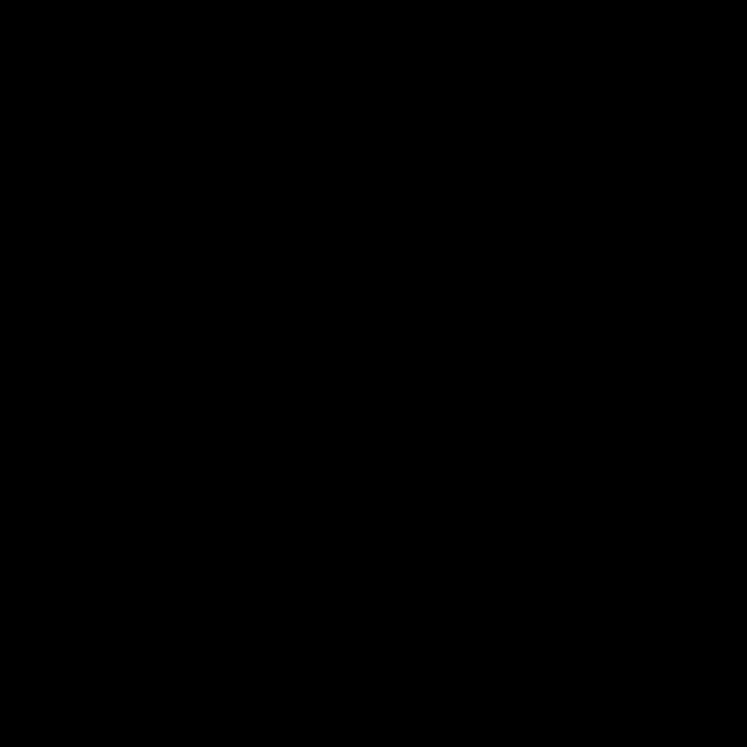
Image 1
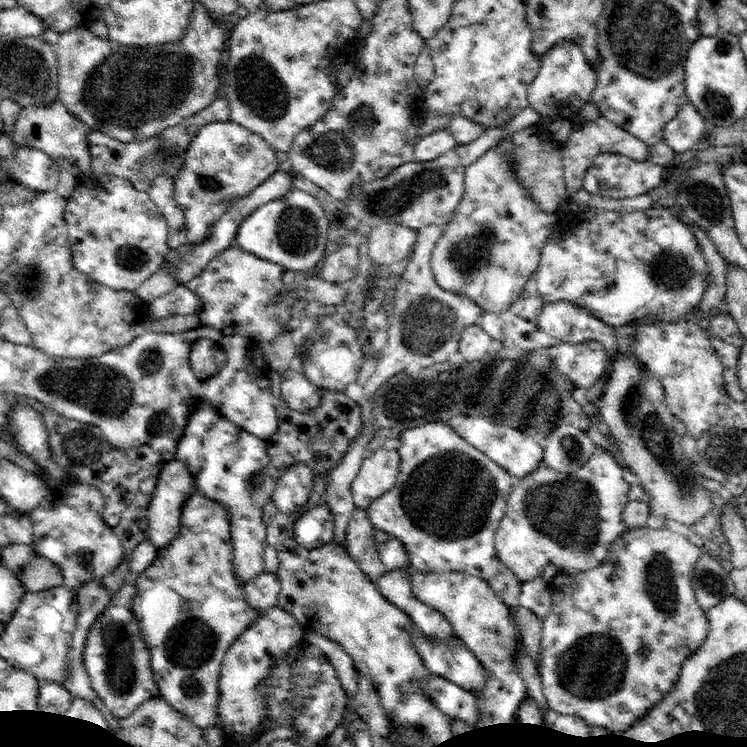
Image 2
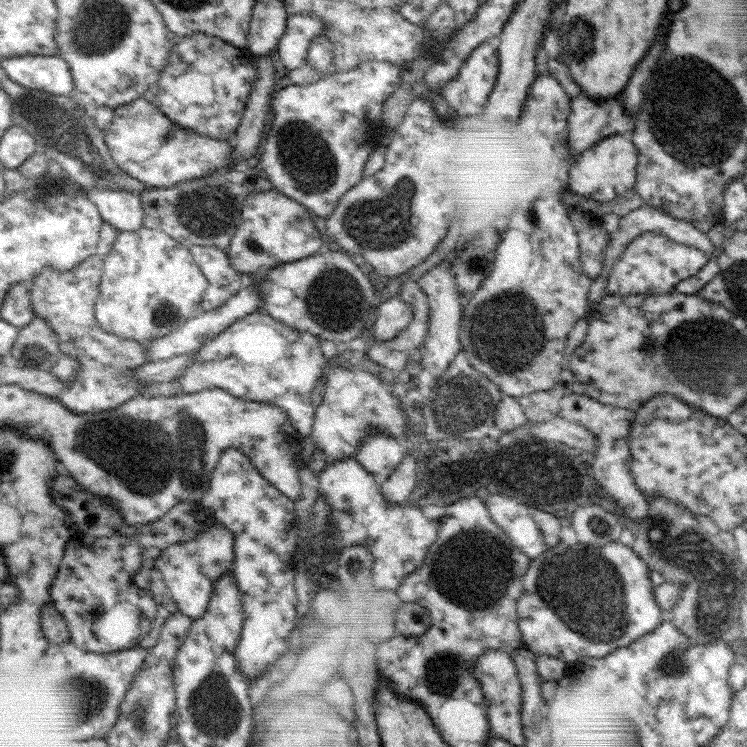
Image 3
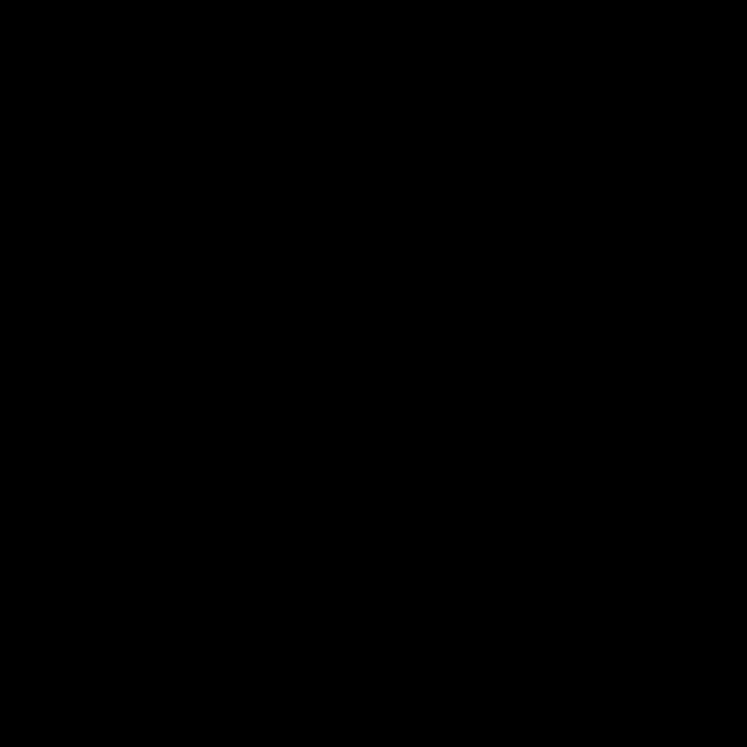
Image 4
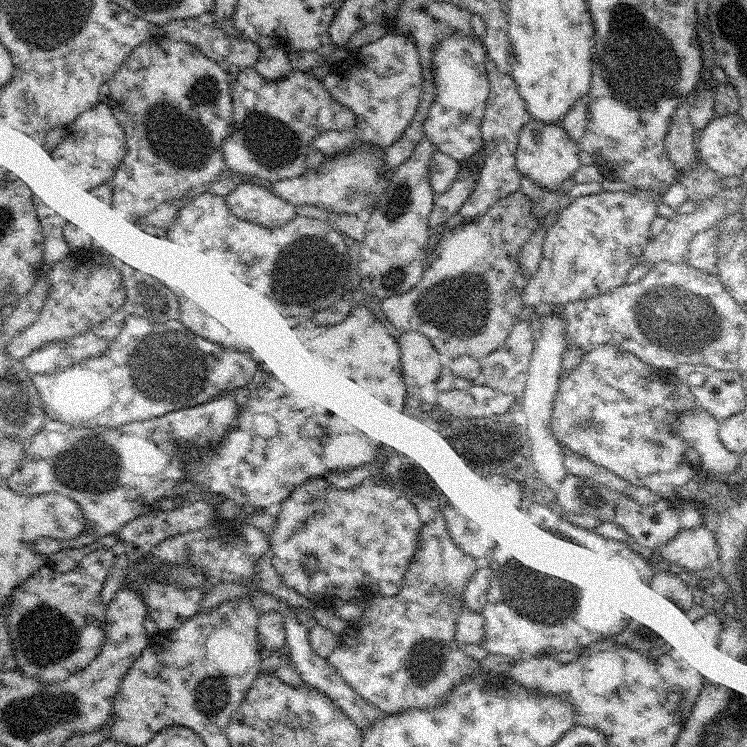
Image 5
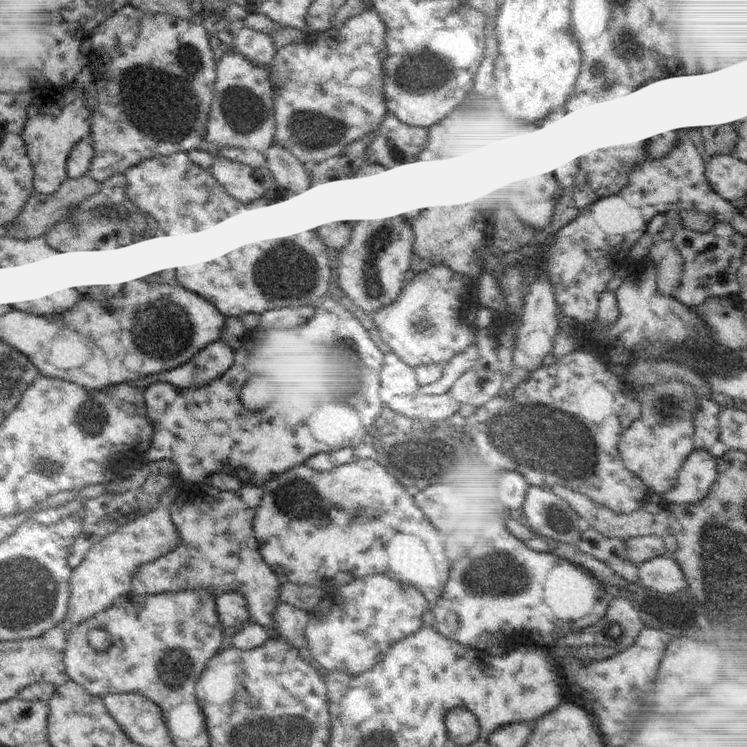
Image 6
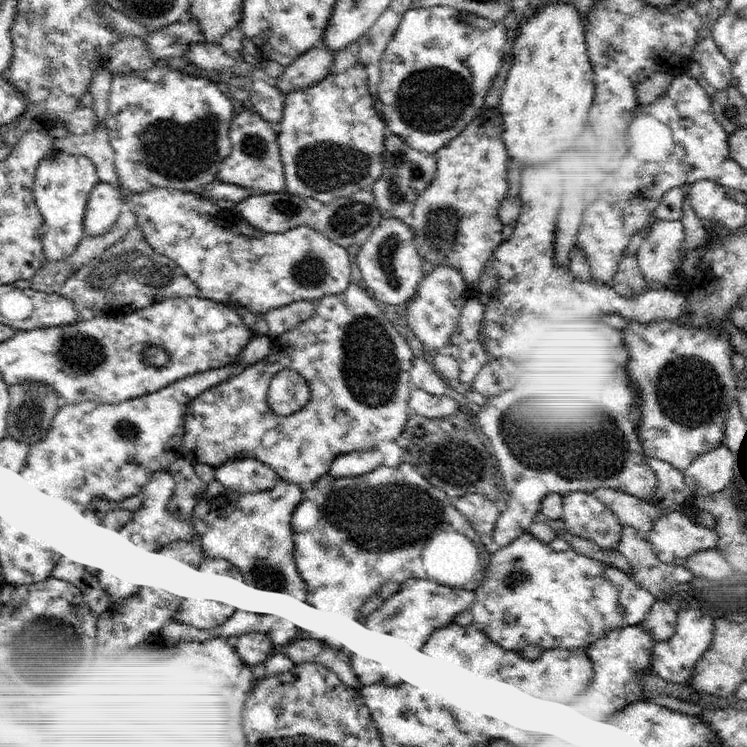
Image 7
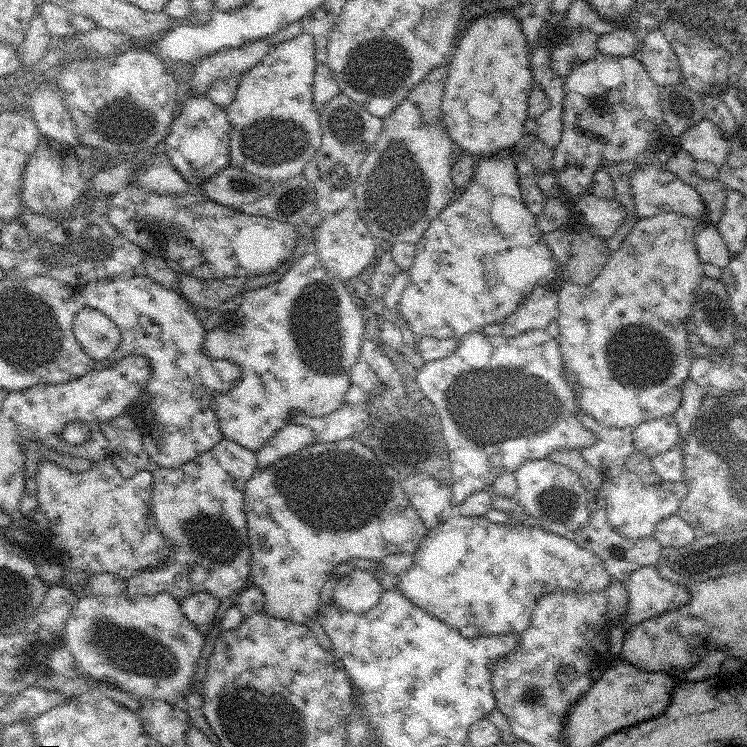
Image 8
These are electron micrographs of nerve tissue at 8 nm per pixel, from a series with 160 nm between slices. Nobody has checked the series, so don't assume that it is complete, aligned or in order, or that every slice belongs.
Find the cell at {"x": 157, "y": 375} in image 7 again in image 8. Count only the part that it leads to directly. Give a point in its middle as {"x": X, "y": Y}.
{"x": 17, "y": 333}

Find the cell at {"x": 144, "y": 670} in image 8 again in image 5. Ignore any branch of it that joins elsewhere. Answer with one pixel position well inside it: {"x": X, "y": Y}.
{"x": 198, "y": 679}

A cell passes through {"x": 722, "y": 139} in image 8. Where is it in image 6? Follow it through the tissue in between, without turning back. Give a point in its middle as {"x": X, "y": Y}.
{"x": 729, "y": 177}

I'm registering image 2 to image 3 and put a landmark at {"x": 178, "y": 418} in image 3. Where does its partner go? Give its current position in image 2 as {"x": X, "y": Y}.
{"x": 142, "y": 359}

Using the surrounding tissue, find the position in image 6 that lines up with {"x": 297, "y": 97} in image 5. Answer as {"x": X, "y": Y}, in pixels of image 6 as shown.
{"x": 276, "y": 63}

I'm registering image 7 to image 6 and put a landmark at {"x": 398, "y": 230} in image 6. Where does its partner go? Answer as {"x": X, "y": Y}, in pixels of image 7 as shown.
{"x": 409, "y": 221}

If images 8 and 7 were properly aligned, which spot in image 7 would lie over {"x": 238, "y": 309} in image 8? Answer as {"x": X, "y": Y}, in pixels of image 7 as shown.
{"x": 292, "y": 331}

